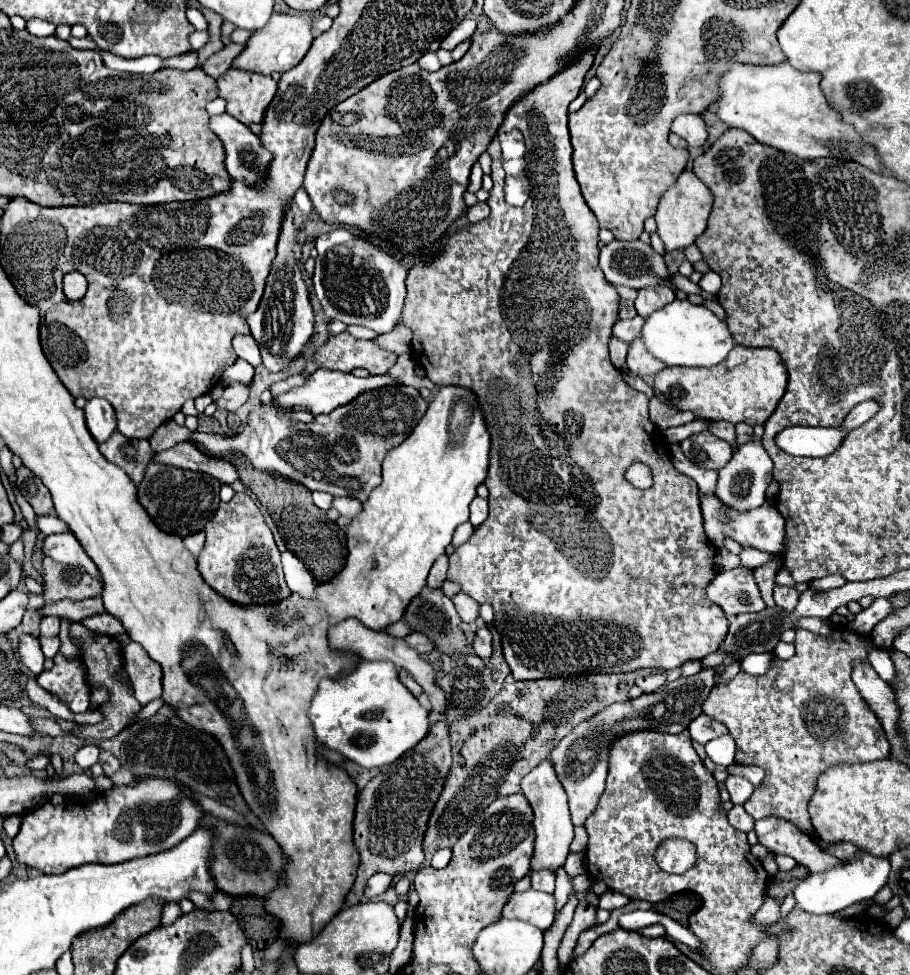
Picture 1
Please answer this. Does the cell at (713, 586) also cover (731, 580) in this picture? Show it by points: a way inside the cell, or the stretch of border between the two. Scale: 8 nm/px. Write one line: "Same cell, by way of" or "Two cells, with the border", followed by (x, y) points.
Same cell, by way of (713, 589)

